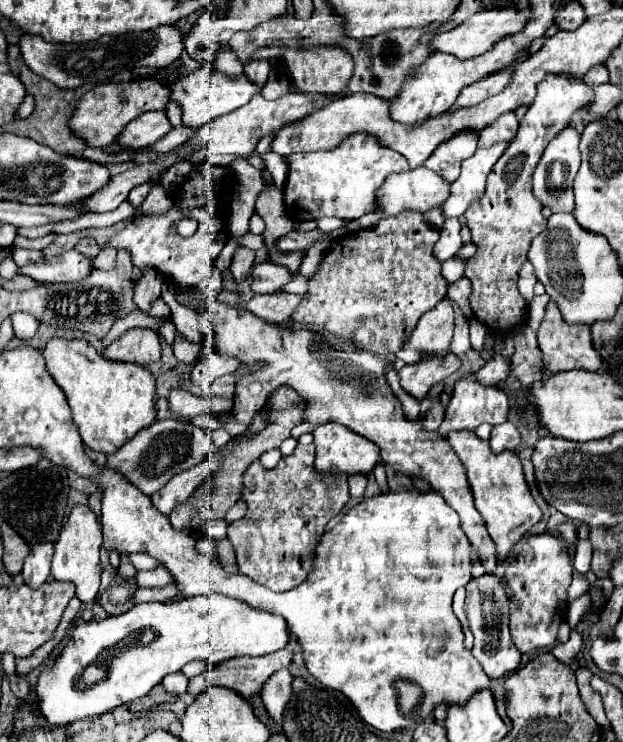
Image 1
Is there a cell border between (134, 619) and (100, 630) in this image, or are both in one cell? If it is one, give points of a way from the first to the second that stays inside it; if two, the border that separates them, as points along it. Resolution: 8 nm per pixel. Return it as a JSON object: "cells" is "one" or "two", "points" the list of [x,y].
{"cells":"one","points":[[117,627]]}

